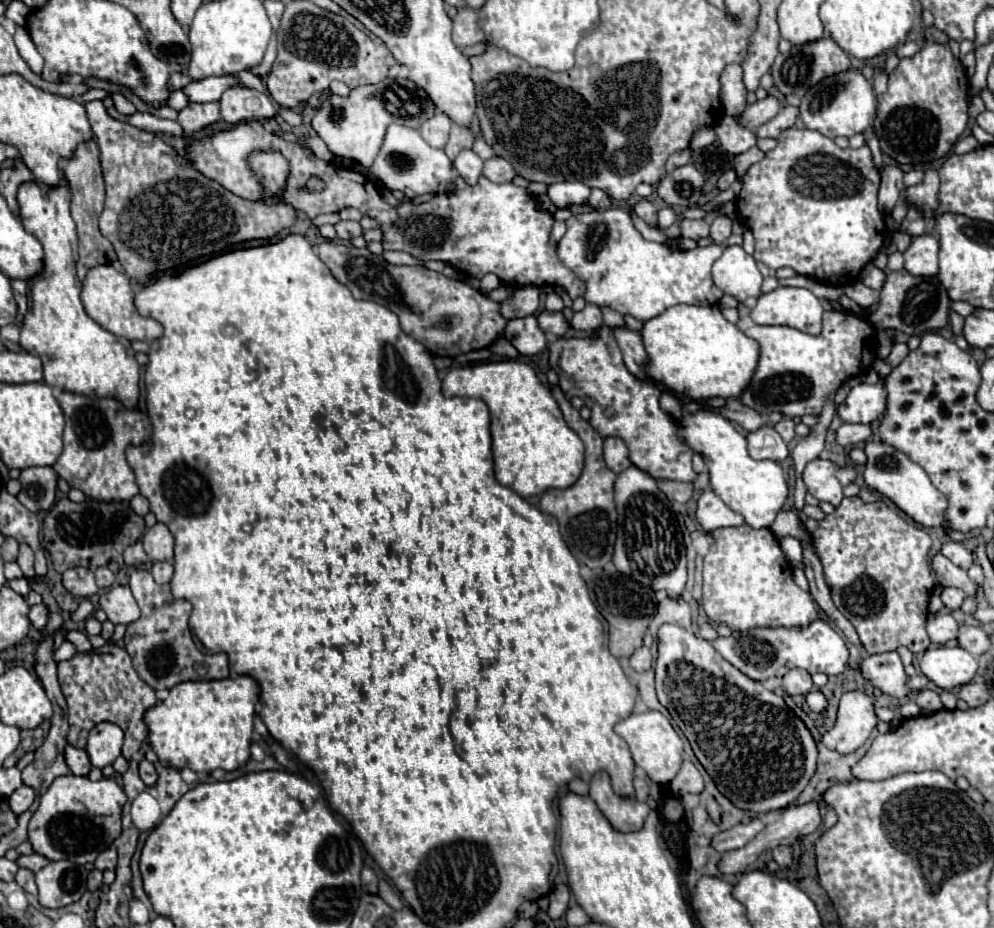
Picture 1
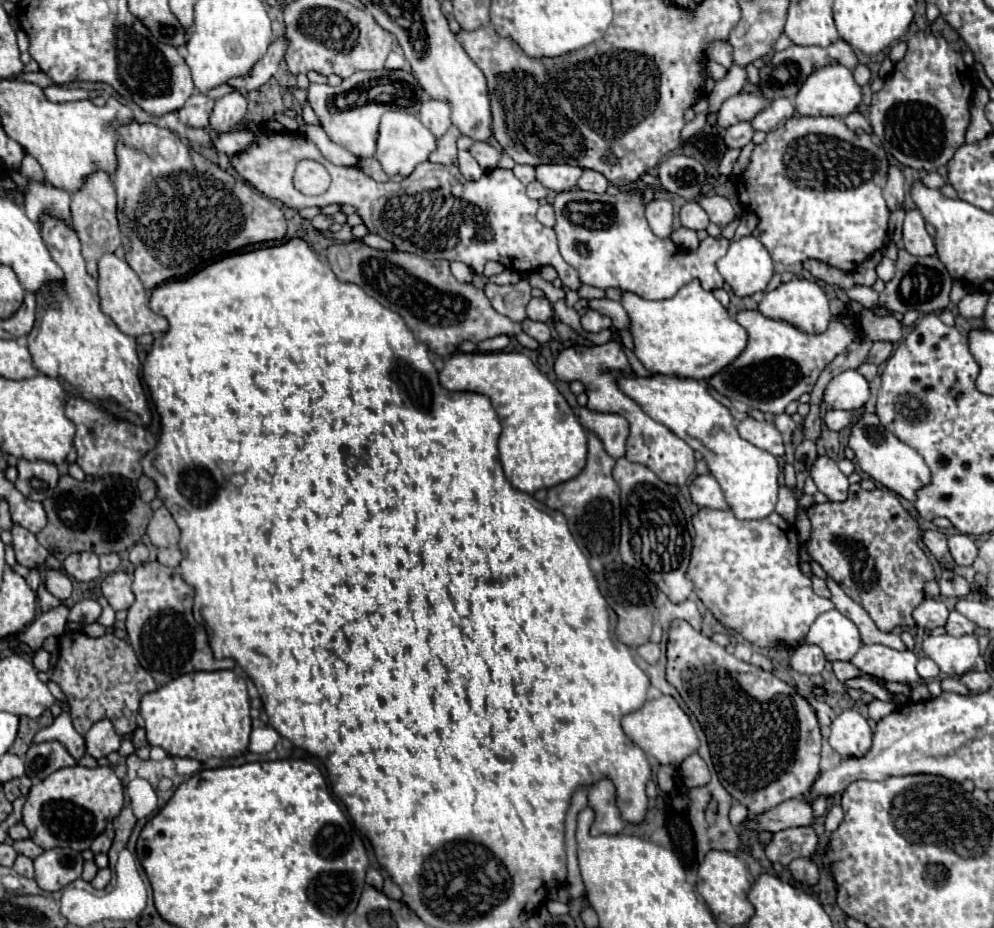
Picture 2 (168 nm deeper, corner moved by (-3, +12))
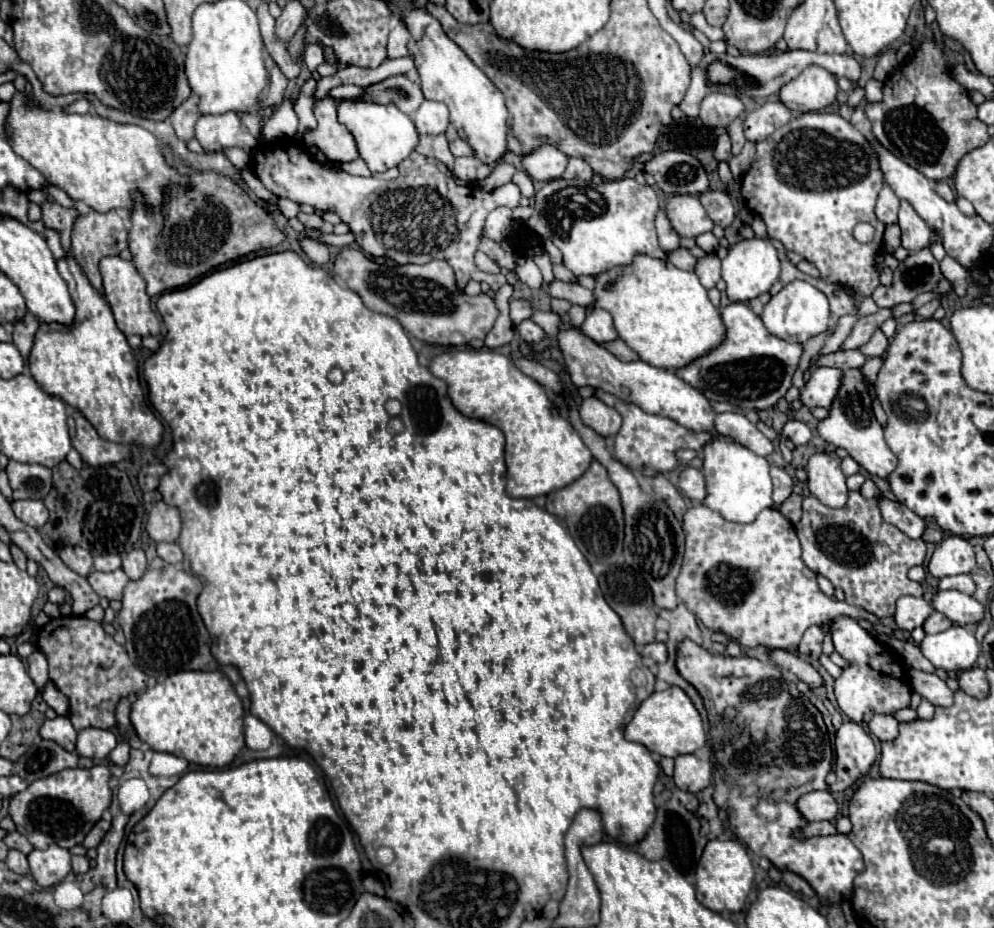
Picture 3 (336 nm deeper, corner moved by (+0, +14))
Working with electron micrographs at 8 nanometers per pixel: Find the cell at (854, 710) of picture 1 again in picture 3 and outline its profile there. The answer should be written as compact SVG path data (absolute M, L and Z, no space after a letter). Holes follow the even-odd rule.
M843 722L841 728L835 734L835 772L837 772L837 784L841 790L851 786L859 776L865 776L871 764L875 762L875 744L867 730L863 730L857 722Z

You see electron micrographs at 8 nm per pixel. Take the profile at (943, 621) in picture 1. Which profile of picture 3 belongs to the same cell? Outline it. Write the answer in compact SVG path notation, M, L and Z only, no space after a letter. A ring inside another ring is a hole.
M901 596L897 600L897 612L895 612L895 624L901 630L915 630L925 624L925 620L933 614L931 602L917 596Z

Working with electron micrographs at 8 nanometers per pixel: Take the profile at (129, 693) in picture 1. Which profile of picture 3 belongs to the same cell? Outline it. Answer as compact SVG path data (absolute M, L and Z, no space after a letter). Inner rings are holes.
M59 616L49 620L39 630L39 650L47 656L49 678L69 698L69 720L77 732L89 726L113 728L117 724L113 708L119 698L147 688L147 674L129 662L123 646L115 644L99 622L83 616Z

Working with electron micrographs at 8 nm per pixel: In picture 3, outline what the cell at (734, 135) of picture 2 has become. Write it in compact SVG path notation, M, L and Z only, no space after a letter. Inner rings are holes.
M723 132L717 138L717 146L715 146L715 158L717 160L729 160L729 152L731 152L731 138L727 132Z

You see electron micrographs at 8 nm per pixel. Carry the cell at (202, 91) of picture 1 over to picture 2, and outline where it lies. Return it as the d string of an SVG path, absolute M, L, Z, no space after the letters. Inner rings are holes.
M282 34L282 36L278 36L278 38L270 44L266 56L256 62L256 66L254 66L252 72L250 72L250 76L246 76L246 78L232 78L228 84L236 86L236 88L246 88L246 90L256 90L256 88L260 88L260 86L266 84L266 82L272 78L272 74L278 70L280 62L284 60L286 48L288 48L288 38Z

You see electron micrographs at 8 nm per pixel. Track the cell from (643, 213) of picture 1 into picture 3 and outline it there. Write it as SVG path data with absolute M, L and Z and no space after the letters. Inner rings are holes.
M659 210L657 216L655 216L655 228L657 228L659 244L661 244L661 248L663 248L665 252L671 252L671 250L675 250L675 248L679 246L679 236L677 236L677 232L671 228L669 218L667 218L667 214L665 214L663 210Z

